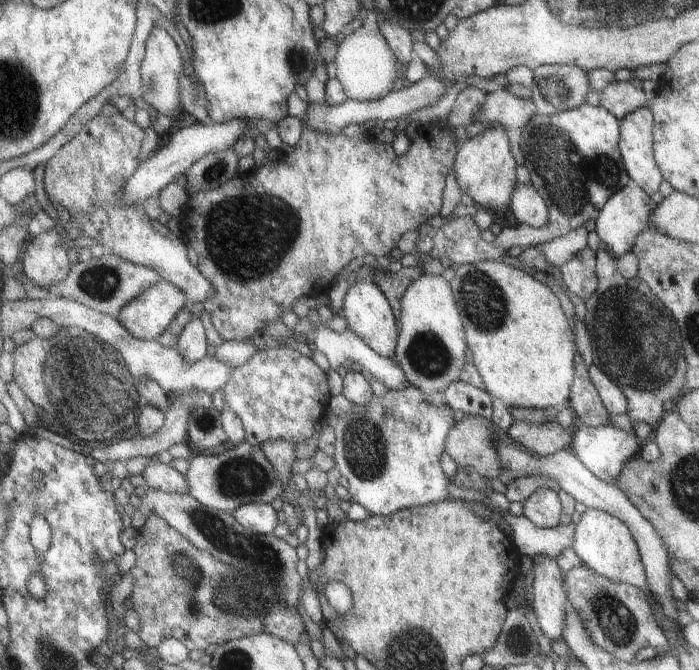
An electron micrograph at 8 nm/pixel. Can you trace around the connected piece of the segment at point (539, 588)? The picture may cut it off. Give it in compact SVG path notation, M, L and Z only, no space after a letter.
M535 555L532 560L530 606L542 634L551 642L556 642L562 636L566 620L564 572L558 567L556 560L547 555Z

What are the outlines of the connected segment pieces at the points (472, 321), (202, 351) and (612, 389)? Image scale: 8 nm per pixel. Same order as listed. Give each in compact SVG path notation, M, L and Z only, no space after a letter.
M498 259L461 265L452 281L459 306L467 320L472 362L488 394L500 398L506 407L561 408L570 396L575 373L575 334L558 297L546 283L525 270L518 270Z
M195 316L194 320L182 332L177 347L190 364L200 362L208 356L210 344L208 344L208 330L206 328L204 320L200 316Z
M596 364L588 366L589 378L600 396L604 408L611 416L624 414L627 411L627 398L620 387L608 378L604 371L599 369Z

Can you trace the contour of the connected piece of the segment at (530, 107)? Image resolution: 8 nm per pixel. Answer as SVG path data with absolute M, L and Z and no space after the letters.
M506 89L489 92L474 121L499 122L507 129L522 128L536 115L538 108L530 99L522 99Z

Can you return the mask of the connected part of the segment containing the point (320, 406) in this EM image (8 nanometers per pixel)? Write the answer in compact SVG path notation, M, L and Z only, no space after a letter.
M270 344L269 349L260 351L244 365L236 367L230 382L222 388L225 394L224 406L236 410L242 416L246 424L247 441L254 446L266 447L268 442L280 440L302 444L316 434L318 422L329 414L332 396L328 388L327 373L312 358L291 346L275 348Z

